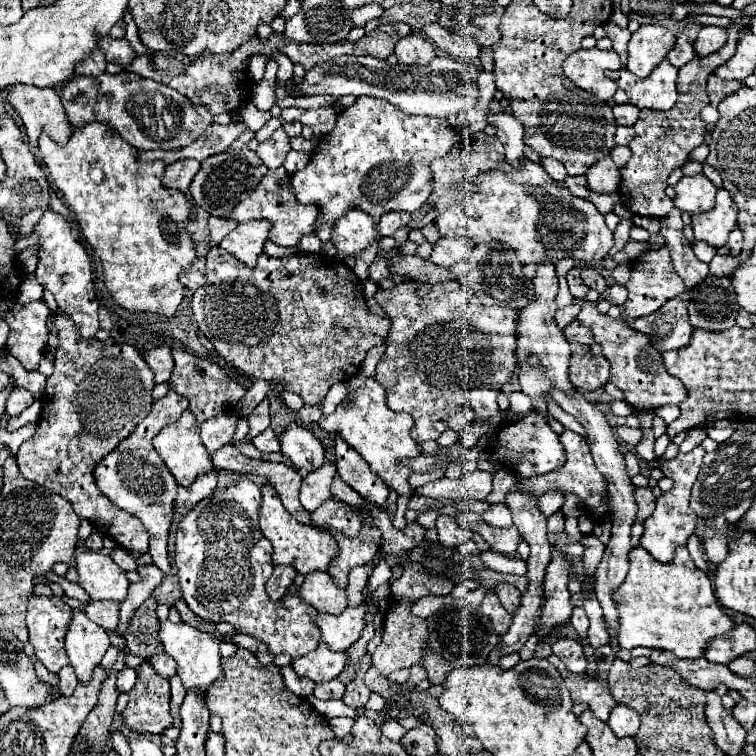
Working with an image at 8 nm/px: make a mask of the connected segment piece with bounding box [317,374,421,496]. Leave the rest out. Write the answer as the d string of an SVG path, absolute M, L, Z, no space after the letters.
M357 374L353 380L347 380L347 396L337 406L337 410L329 416L319 418L319 428L331 434L339 434L353 450L357 450L371 470L381 476L397 494L411 496L413 490L407 482L411 470L405 466L405 460L413 460L421 454L417 442L409 436L413 428L413 420L405 412L393 412L387 408L385 402L385 390L375 378L367 378L363 374Z

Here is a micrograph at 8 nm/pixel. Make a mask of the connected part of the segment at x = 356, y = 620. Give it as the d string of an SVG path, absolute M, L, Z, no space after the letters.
M361 604L357 608L345 608L343 614L317 614L315 622L321 630L323 642L331 650L345 652L353 642L359 640L363 628L365 628L365 612L367 606Z

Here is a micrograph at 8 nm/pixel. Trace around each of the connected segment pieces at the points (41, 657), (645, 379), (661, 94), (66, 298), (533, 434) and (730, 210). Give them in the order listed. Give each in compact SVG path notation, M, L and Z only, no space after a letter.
M31 596L29 604L27 604L27 628L29 628L29 642L35 648L35 656L37 660L53 674L59 674L59 670L63 666L69 664L67 652L65 652L65 634L69 630L69 624L73 620L73 610L65 604L63 598L53 596L53 598L45 598L45 596Z
M583 302L577 322L593 332L595 342L601 346L601 354L611 364L611 382L623 390L625 400L635 410L657 410L663 404L681 404L681 400L687 398L687 390L681 380L667 374L665 366L661 366L661 354L649 346L649 338L645 338L645 334L637 334L637 330L633 330L625 320L601 316L595 304Z
M667 60L653 70L653 74L645 80L639 80L629 70L615 70L609 74L619 88L623 88L629 96L629 102L637 108L649 110L669 110L677 100L677 68Z
M47 210L43 214L35 232L41 236L41 240L39 240L39 246L41 246L39 266L35 270L39 284L55 296L59 312L67 314L75 322L75 326L83 338L95 338L95 332L99 330L97 314L100 304L96 298L95 290L93 290L91 262L83 244L79 240L75 240L75 236L71 234L69 222L61 214L51 212L51 210Z
M531 412L521 422L503 426L499 430L499 434L501 434L501 446L497 450L493 450L493 454L505 468L509 468L517 476L531 478L537 474L547 474L565 464L565 450L559 442L559 436L551 430L551 426L545 422L545 418L537 412Z
M721 188L717 192L715 208L703 214L693 214L691 220L693 220L691 228L697 240L705 240L713 248L721 248L725 246L729 232L737 224L737 206L733 198L729 198L729 192Z

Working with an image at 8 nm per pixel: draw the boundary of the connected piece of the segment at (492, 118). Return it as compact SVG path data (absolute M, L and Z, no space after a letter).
M487 108L487 124L495 126L495 136L505 146L505 162L511 166L519 166L519 158L523 156L523 126L515 116L509 116L505 112L493 114Z

